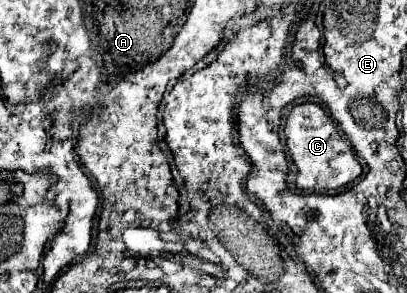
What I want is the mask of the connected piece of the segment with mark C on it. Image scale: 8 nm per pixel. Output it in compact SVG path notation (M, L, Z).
M300 103L296 105L288 119L286 119L286 147L288 153L298 167L296 175L296 187L300 191L336 191L352 183L362 173L362 165L352 149L352 143L340 135L334 121L328 117L328 113L318 103Z

